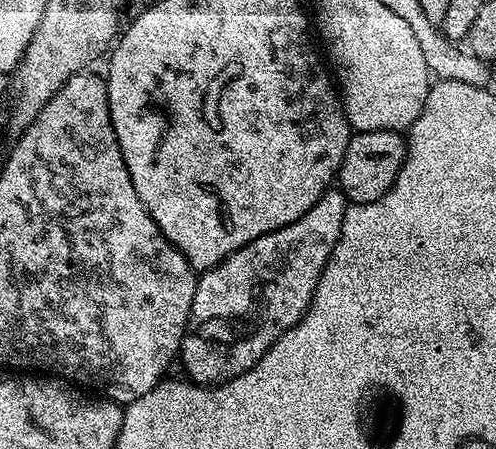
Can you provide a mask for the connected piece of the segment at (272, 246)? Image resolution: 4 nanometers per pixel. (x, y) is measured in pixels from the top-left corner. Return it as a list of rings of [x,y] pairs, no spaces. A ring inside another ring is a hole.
[[[328,189],[323,198],[297,221],[276,231],[257,237],[249,245],[237,249],[216,267],[202,272],[195,284],[193,309],[187,322],[187,332],[183,335],[181,363],[187,370],[186,378],[193,383],[214,385],[228,383],[233,377],[253,369],[257,361],[272,345],[285,334],[309,309],[317,281],[341,237],[343,215],[348,209],[343,192]]]

